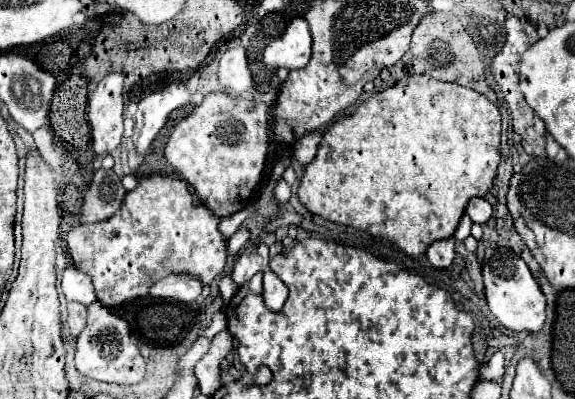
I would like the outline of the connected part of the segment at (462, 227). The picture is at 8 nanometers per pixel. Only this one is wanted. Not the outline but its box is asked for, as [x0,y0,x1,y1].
[455,215,473,241]

